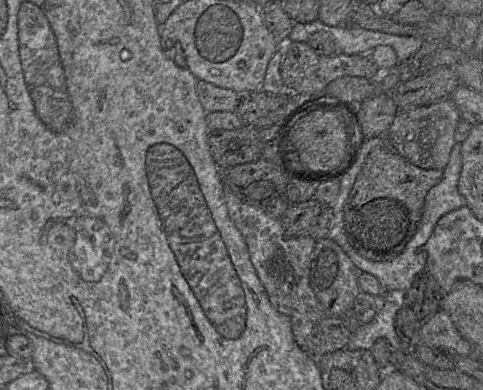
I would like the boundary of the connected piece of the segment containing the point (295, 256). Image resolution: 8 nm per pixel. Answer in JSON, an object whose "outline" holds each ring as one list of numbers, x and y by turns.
{"outline":[[224,186,224,196,228,215,241,232,255,271,263,284,272,306,291,320,291,330,300,347,308,346,308,339,321,320,327,317,322,305,310,286,310,261,316,240,309,236,287,238,279,219,269,216,262,208,248,205,235,196,229,187]]}

